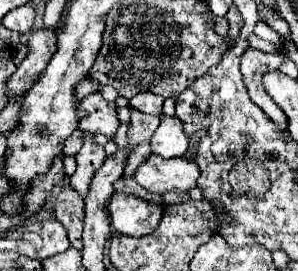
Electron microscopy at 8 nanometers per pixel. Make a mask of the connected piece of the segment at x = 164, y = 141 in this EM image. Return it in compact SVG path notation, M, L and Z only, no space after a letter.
M161 117L161 125L151 137L151 151L163 159L183 157L189 147L189 139L183 131L183 123L177 117Z

